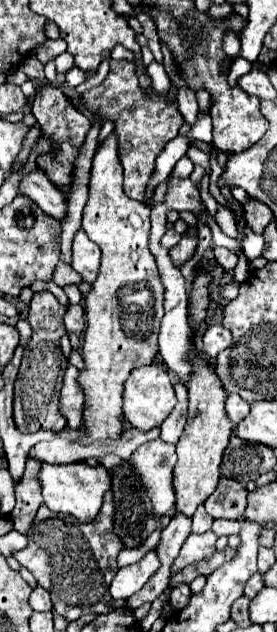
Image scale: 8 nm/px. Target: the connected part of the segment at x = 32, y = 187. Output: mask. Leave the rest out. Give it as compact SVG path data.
M35 170L23 176L23 182L19 182L19 194L33 200L49 216L55 216L57 220L65 220L67 200L63 200L65 196L61 194L61 190L53 186L43 172Z

